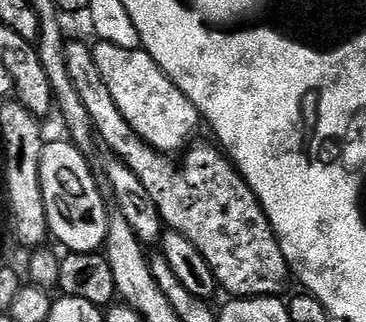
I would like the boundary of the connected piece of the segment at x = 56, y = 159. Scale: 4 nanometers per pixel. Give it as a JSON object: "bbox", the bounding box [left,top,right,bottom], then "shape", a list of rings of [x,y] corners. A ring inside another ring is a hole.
{"bbox":[40,138,109,253],"shape":[[[61,138],[53,142],[45,143],[42,150],[42,162],[40,163],[40,181],[42,182],[42,198],[46,206],[46,218],[48,219],[48,231],[53,241],[64,247],[69,253],[99,253],[106,242],[108,233],[109,205],[104,205],[104,196],[92,177],[92,168],[88,165],[89,157],[81,152],[75,144]]]}

